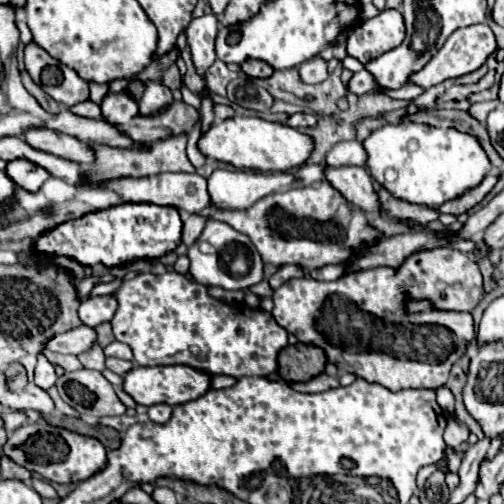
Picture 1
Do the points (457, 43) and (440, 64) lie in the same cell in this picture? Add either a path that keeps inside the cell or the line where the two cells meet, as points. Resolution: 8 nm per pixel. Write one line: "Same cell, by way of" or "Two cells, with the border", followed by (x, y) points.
Same cell, by way of (447, 48)

